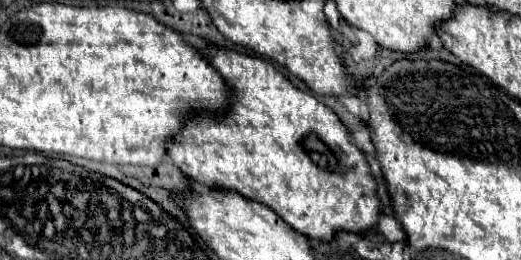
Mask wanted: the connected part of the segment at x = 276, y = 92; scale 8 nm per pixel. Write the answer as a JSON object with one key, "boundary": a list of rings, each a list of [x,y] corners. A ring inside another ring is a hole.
{"boundary":[[[211,46],[205,52],[207,60],[225,76],[233,88],[233,108],[225,116],[197,116],[167,144],[167,156],[179,170],[205,188],[235,190],[243,198],[261,202],[275,210],[291,228],[305,234],[309,240],[329,242],[339,232],[369,232],[377,230],[383,216],[383,204],[377,196],[377,182],[371,174],[365,154],[353,144],[347,126],[339,116],[321,104],[315,96],[295,88],[269,60],[239,54]]]}

